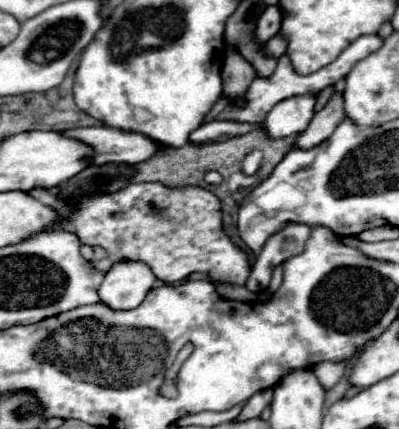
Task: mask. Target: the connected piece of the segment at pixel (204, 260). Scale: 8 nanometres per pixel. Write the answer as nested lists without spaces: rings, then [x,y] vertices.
[[[131,183],[125,189],[111,195],[93,195],[73,201],[69,213],[69,229],[77,233],[81,243],[99,245],[109,251],[115,259],[143,261],[163,283],[177,283],[187,279],[191,273],[207,273],[215,283],[245,285],[251,263],[249,255],[237,247],[231,237],[223,231],[223,213],[219,199],[203,187],[185,185],[185,187],[167,187],[161,183]]]

